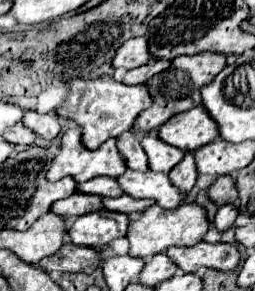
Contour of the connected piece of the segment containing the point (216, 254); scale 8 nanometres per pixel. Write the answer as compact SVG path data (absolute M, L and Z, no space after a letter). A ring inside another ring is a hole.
M199 242L195 246L173 246L165 252L179 270L191 274L199 268L213 268L213 270L233 270L239 264L239 252L235 244L207 244Z

